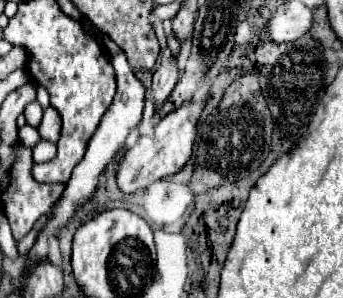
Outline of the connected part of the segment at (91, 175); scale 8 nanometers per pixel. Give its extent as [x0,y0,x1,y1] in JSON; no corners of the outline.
[24,37,146,274]

